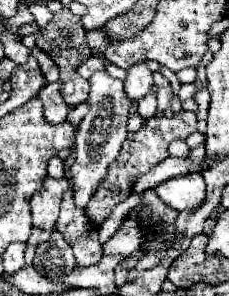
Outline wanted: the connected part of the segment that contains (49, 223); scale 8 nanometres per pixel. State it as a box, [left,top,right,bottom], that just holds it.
[31,177,69,231]

